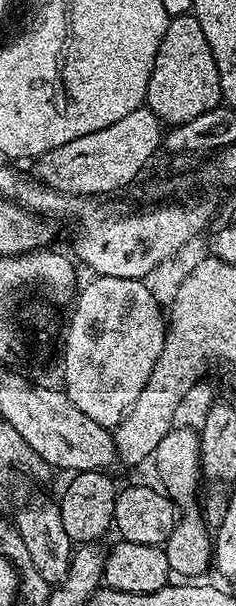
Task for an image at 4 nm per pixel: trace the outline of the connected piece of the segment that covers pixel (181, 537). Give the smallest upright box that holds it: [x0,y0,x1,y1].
[152,428,214,580]

